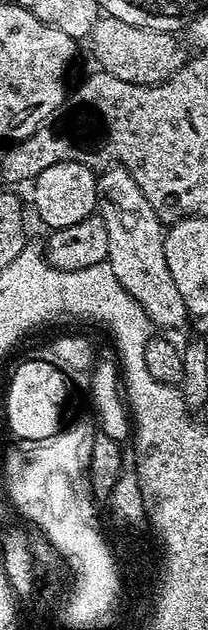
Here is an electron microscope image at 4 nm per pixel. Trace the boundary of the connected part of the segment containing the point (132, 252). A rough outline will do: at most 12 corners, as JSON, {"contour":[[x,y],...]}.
{"contour":[[124,167],[98,172],[105,262],[156,328],[189,312],[165,224]]}

